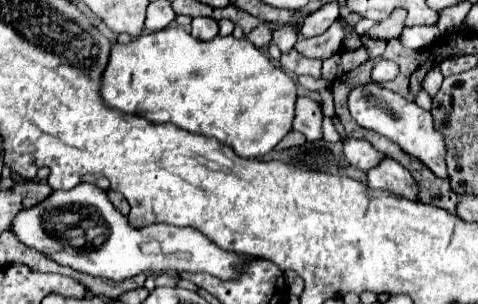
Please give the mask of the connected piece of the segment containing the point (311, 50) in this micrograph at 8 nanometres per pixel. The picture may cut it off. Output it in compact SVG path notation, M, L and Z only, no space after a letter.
M333 22L329 26L329 30L323 32L321 36L313 36L313 38L299 36L299 40L297 40L297 52L303 54L303 56L309 56L309 58L327 60L335 52L339 52L341 40L343 40L343 28L339 26L339 22Z

